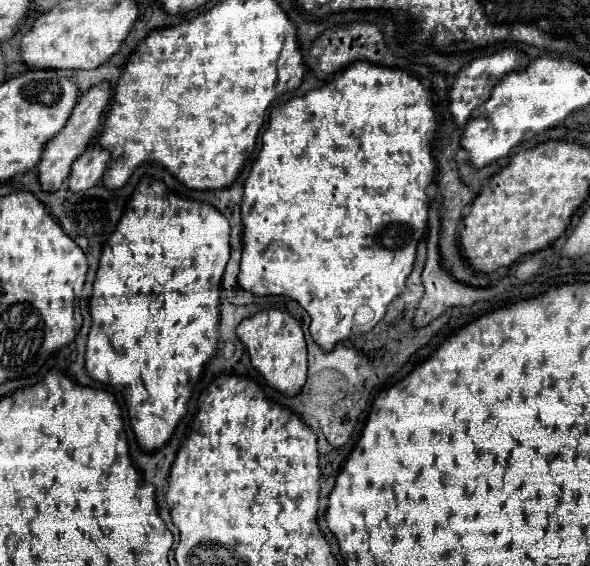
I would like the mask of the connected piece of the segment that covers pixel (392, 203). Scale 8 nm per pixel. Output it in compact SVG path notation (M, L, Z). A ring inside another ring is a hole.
M355 61L339 75L335 75L321 89L313 89L307 95L293 97L287 103L277 105L271 111L269 129L263 135L263 147L243 183L241 221L243 221L243 257L237 283L241 289L253 295L283 295L297 301L311 315L311 337L323 349L333 349L337 341L351 335L361 335L373 329L383 319L387 305L405 289L405 279L413 269L417 241L427 229L427 187L435 173L435 159L431 153L431 141L439 129L431 91L427 91L417 77L401 69L379 67L369 61Z

